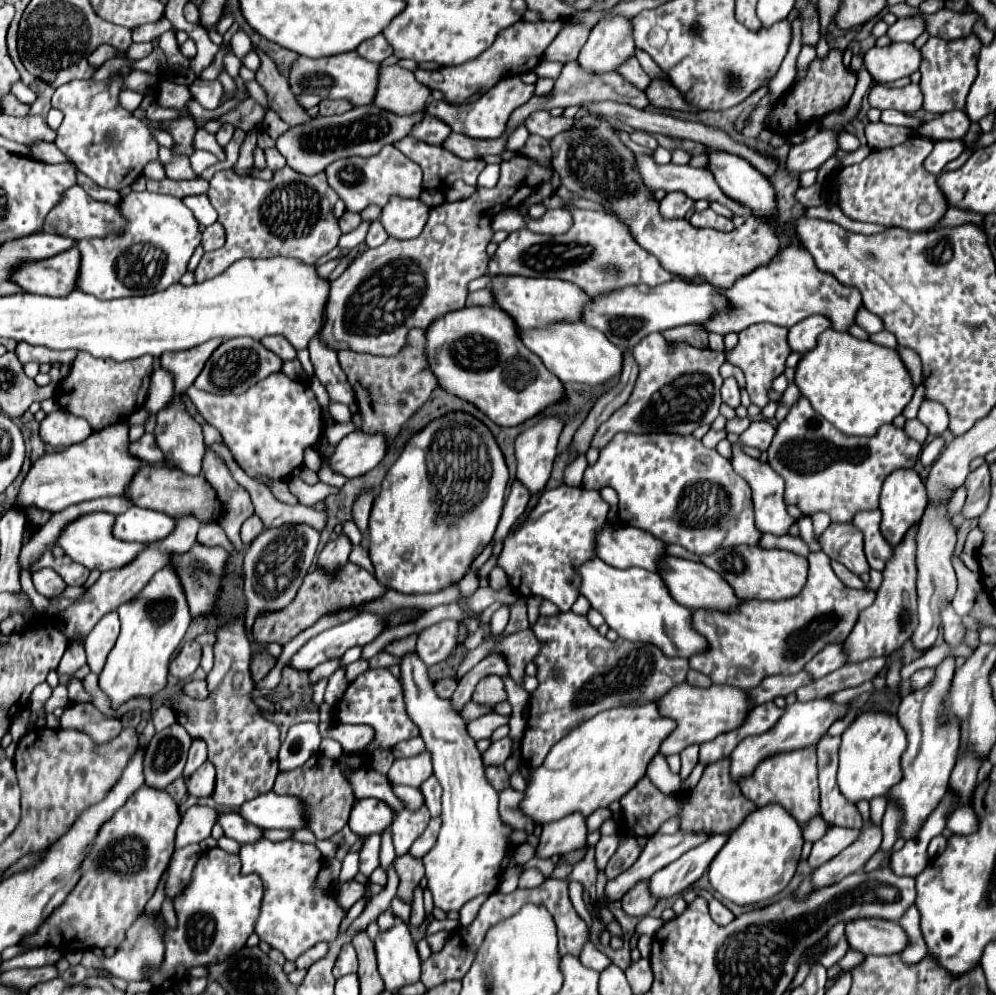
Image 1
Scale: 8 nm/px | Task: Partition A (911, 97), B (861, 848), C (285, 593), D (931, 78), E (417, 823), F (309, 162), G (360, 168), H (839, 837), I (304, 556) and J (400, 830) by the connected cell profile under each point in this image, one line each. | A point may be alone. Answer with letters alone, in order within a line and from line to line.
A
B
C I
D
E J
F
G
H

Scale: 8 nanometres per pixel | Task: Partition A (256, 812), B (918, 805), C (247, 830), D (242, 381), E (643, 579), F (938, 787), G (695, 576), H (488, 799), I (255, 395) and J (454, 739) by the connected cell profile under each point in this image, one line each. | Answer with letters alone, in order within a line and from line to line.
A
B F
C
D
E
G
H J
I

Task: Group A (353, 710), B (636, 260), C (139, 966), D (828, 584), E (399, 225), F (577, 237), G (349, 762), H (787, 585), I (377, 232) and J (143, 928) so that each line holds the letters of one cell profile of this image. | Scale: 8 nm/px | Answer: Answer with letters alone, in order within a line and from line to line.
A G
B F
C J
D
E
H
I

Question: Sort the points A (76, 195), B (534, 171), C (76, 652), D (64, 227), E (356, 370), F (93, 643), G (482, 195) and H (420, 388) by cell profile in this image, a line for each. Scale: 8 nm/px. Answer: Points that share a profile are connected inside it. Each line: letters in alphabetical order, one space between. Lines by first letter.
A D
B G
C
E H
F

